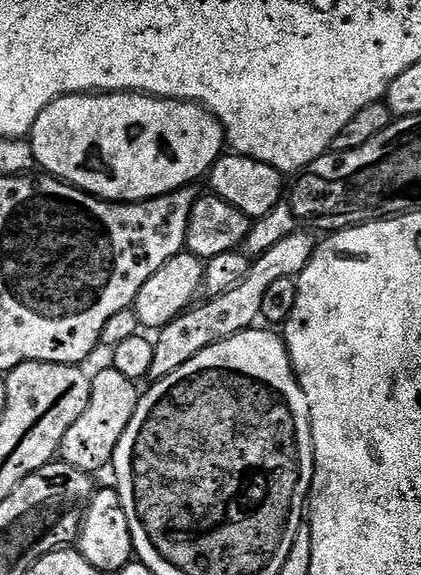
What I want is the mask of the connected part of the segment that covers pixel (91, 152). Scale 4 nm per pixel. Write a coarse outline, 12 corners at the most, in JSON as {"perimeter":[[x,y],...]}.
{"perimeter":[[62,95],[28,138],[45,174],[110,203],[222,158],[199,103]]}

